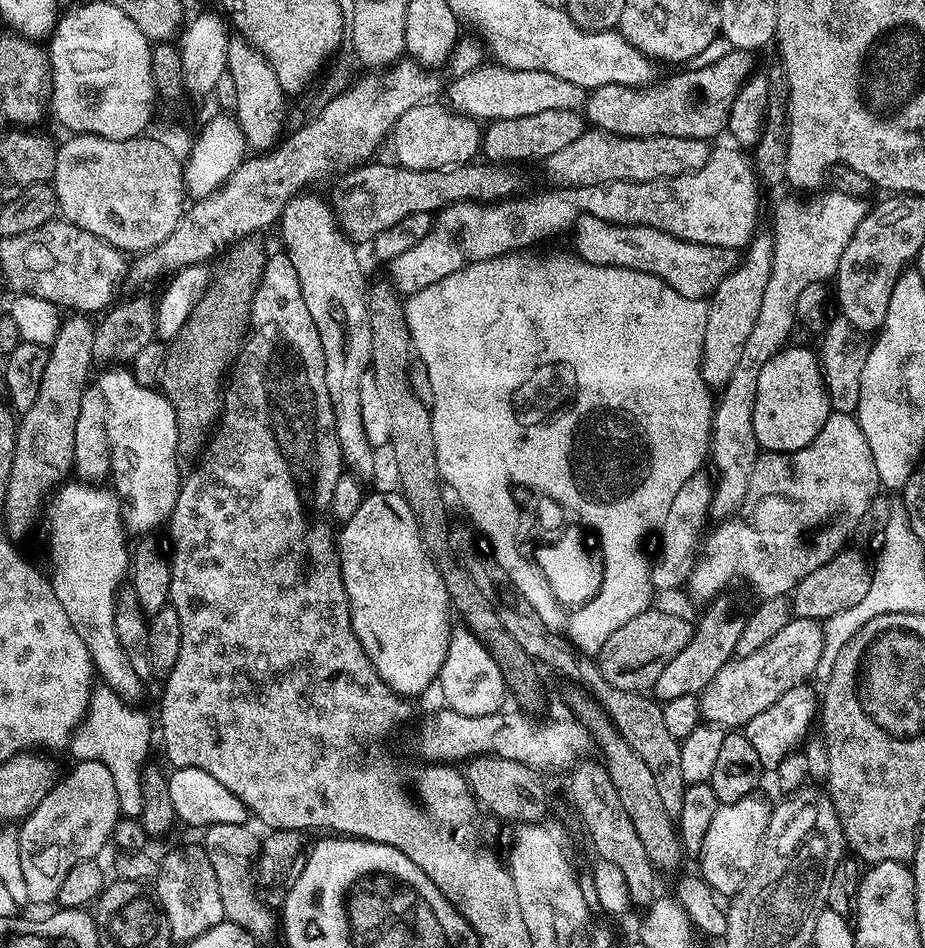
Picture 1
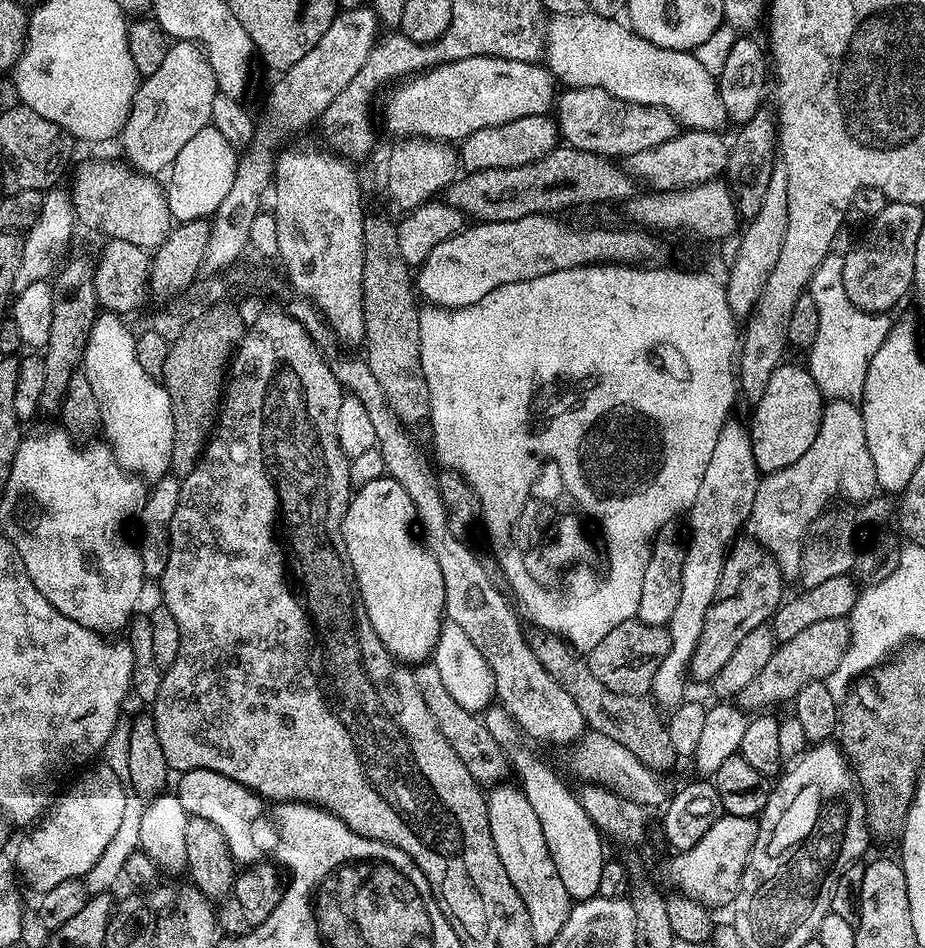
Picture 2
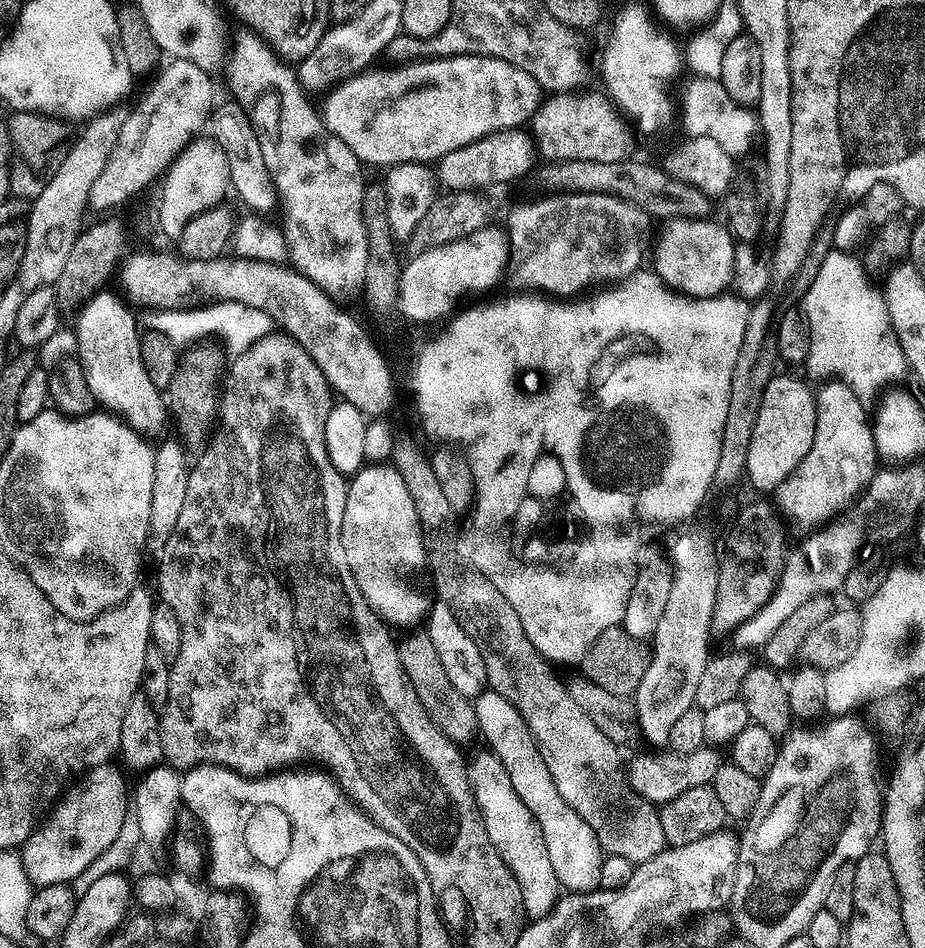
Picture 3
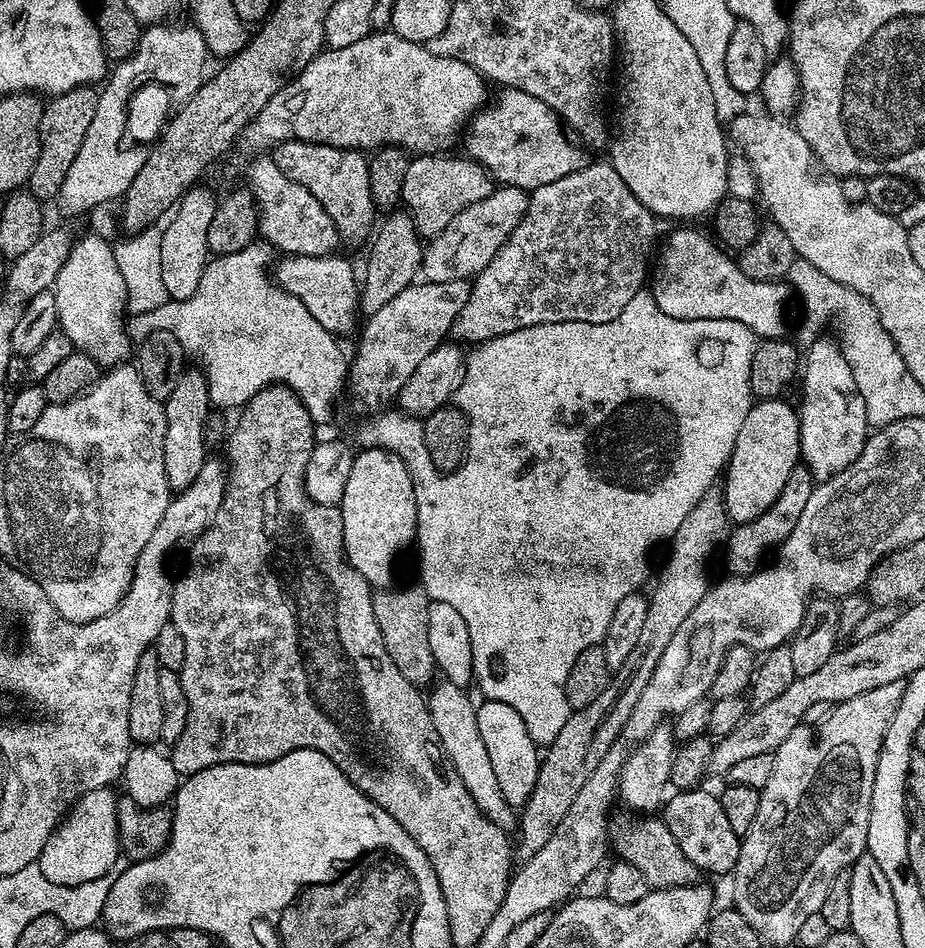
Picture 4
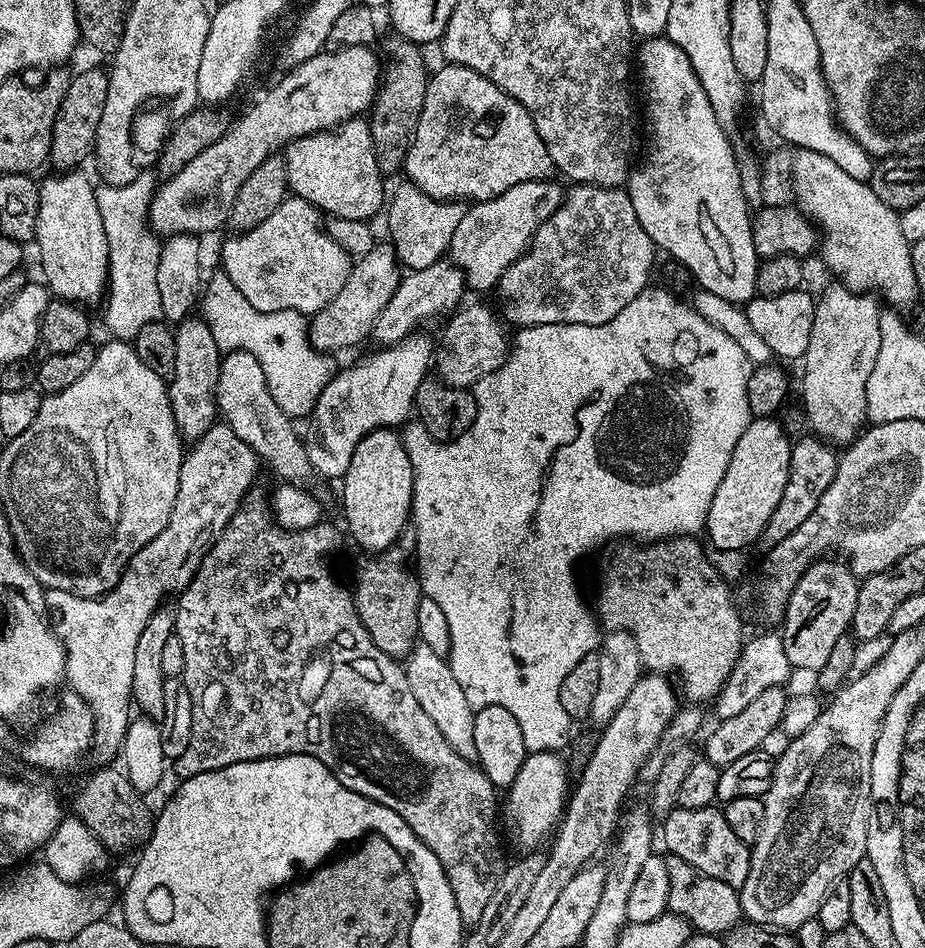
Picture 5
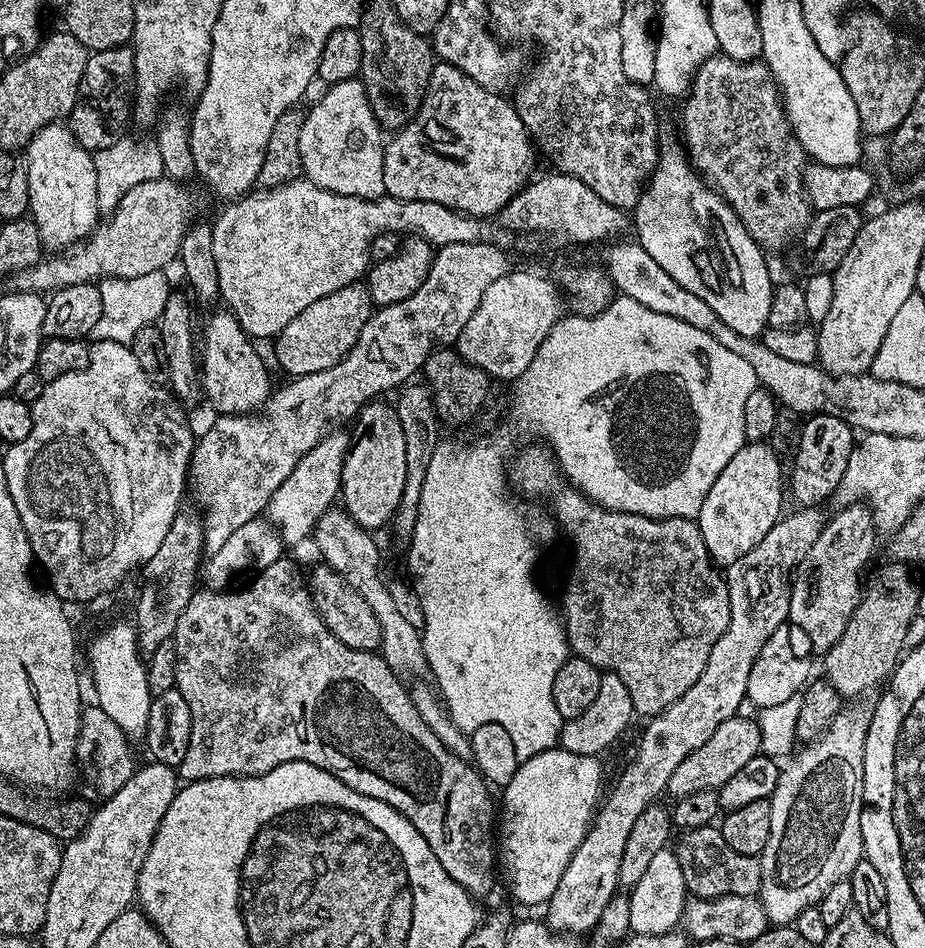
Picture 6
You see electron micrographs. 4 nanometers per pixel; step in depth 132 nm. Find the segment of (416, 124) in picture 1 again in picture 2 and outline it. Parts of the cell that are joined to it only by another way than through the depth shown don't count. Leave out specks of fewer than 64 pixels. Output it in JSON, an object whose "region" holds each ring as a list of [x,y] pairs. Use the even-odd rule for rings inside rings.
{"region":[[[427,136],[400,138],[395,141],[392,153],[388,156],[388,192],[392,200],[403,210],[420,207],[431,201],[432,196],[448,187],[457,179],[458,152],[451,143],[442,139],[429,139]]]}

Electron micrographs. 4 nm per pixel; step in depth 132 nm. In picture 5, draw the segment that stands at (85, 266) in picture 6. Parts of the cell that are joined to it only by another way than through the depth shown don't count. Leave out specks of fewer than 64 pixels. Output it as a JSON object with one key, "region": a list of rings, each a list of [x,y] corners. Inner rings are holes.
{"region":[[[368,46],[325,50],[288,70],[292,72],[286,73],[249,112],[242,113],[233,124],[231,121],[215,143],[206,146],[202,154],[190,158],[190,162],[186,162],[186,166],[182,166],[178,174],[167,177],[157,187],[156,193],[152,196],[152,204],[146,213],[151,231],[161,237],[169,238],[212,232],[220,227],[223,229],[228,223],[228,215],[234,206],[234,198],[242,182],[246,182],[246,178],[250,178],[250,174],[254,174],[254,170],[258,170],[258,166],[262,166],[266,158],[277,155],[298,138],[315,132],[329,132],[331,128],[337,128],[348,120],[363,117],[372,107],[382,75],[381,57],[377,53],[375,56],[372,51],[373,49]]]}

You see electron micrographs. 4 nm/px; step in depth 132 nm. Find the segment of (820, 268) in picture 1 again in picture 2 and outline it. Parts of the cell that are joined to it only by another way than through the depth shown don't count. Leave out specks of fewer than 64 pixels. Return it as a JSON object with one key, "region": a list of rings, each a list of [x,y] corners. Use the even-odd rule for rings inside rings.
{"region":[[[728,418],[718,428],[718,442],[714,442],[714,454],[710,454],[710,462],[706,462],[702,486],[698,486],[698,494],[686,513],[692,537],[686,540],[684,550],[682,598],[678,598],[678,607],[667,622],[668,637],[672,645],[666,658],[662,658],[658,666],[658,674],[654,674],[651,690],[651,695],[661,705],[664,703],[675,706],[685,699],[684,680],[688,662],[694,646],[698,644],[698,634],[702,632],[706,610],[710,610],[712,599],[718,590],[718,578],[722,578],[724,558],[728,555],[730,545],[741,535],[748,523],[750,510],[754,510],[754,494],[761,479],[762,473],[754,462],[749,425],[739,424],[734,418]]]}

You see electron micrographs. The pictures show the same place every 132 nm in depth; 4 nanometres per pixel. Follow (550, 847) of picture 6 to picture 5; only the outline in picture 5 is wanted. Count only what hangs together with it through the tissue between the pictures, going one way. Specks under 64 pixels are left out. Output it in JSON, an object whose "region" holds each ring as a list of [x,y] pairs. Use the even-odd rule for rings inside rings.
{"region":[[[533,752],[524,757],[522,770],[518,770],[518,778],[507,788],[502,800],[502,824],[508,827],[508,832],[524,847],[524,850],[536,850],[540,843],[547,841],[559,825],[570,795],[570,780],[568,784],[568,768],[564,765],[563,755],[555,752]]]}

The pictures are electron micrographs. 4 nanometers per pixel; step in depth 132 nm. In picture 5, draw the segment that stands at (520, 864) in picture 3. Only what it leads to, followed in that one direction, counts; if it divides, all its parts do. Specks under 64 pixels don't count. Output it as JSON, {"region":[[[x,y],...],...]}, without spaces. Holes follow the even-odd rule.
{"region":[[[417,642],[412,653],[407,656],[403,665],[406,678],[410,682],[410,690],[414,690],[414,698],[418,698],[418,706],[426,710],[430,722],[438,726],[442,738],[446,738],[448,745],[462,758],[475,761],[478,754],[474,746],[474,718],[476,713],[466,702],[466,694],[462,694],[462,686],[458,686],[458,678],[454,678],[454,670],[448,665],[445,657],[434,654],[430,646]]]}

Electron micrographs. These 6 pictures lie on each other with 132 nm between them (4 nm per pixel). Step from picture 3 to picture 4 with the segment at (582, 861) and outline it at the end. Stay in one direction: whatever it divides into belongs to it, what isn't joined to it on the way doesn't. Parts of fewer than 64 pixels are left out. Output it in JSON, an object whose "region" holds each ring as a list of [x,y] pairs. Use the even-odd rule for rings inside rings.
{"region":[[[484,700],[476,709],[476,717],[478,734],[482,734],[482,742],[490,754],[498,786],[502,789],[502,798],[506,798],[506,802],[514,810],[523,809],[532,797],[542,756],[538,746],[530,738],[530,730],[526,730],[522,714],[518,714],[514,706],[506,706],[506,702],[501,700]]]}

